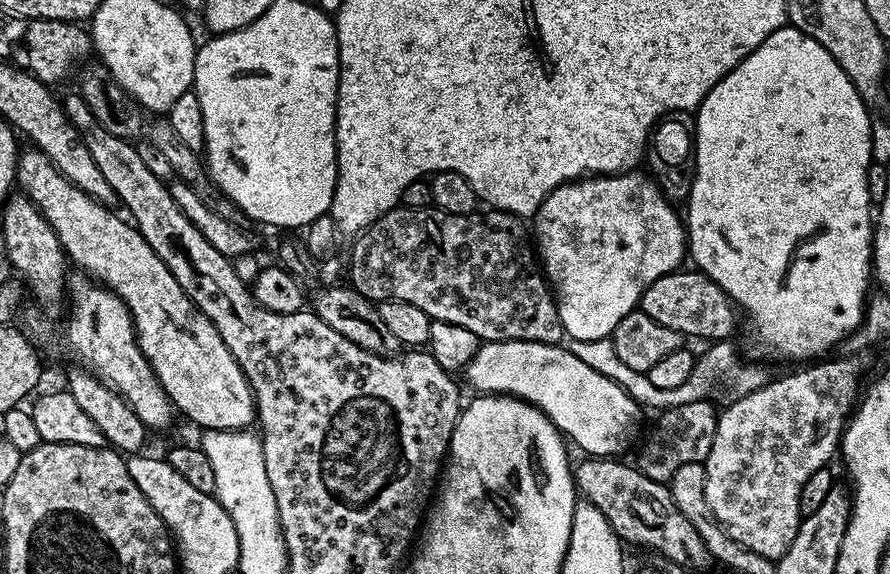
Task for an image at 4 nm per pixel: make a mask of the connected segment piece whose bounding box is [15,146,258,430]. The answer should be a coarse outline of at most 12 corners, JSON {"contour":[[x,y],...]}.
{"contour":[[39,148],[15,183],[128,307],[172,407],[244,430],[256,398],[212,320],[123,215]]}

